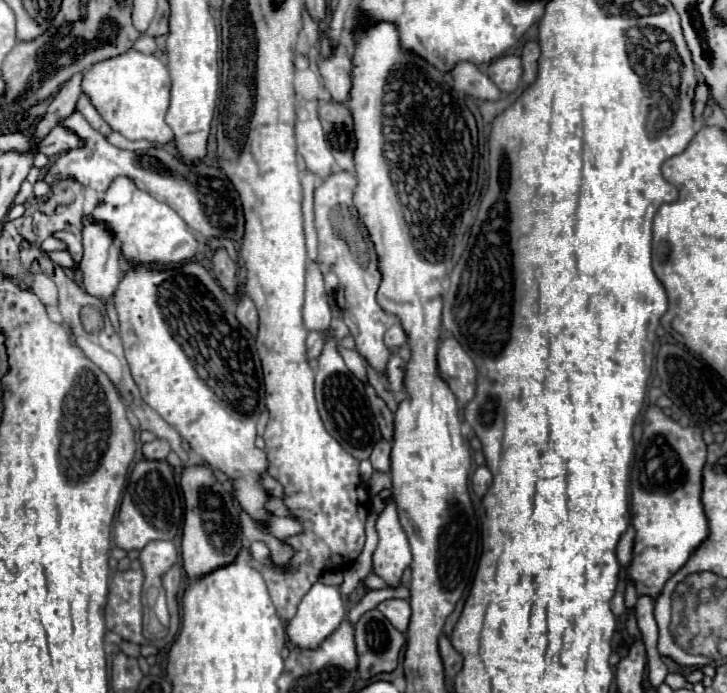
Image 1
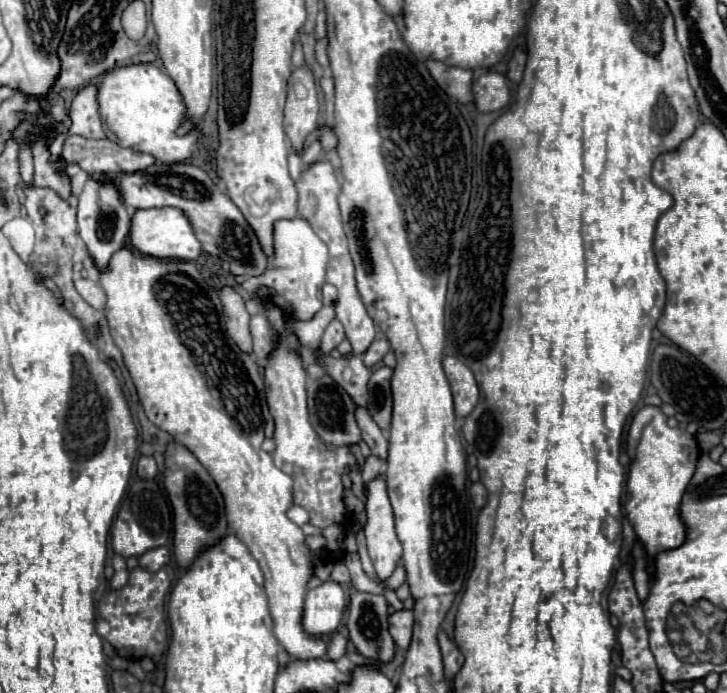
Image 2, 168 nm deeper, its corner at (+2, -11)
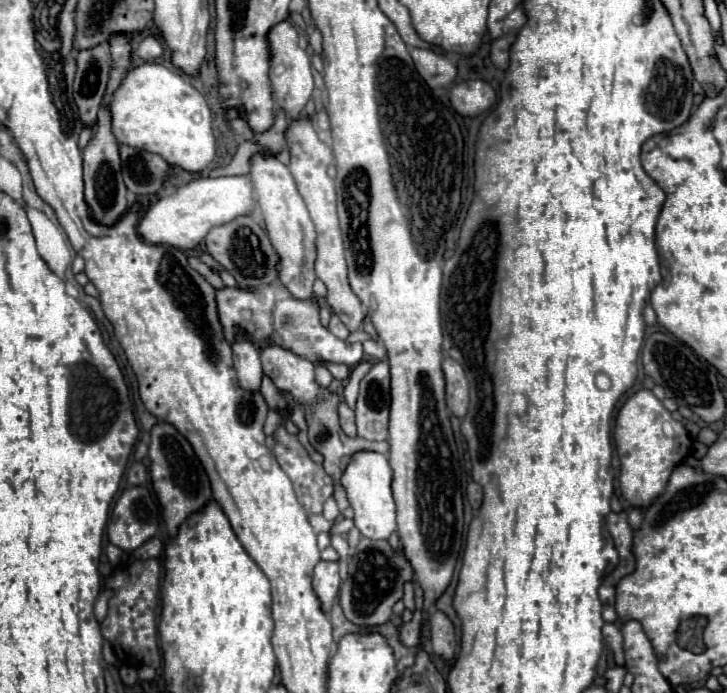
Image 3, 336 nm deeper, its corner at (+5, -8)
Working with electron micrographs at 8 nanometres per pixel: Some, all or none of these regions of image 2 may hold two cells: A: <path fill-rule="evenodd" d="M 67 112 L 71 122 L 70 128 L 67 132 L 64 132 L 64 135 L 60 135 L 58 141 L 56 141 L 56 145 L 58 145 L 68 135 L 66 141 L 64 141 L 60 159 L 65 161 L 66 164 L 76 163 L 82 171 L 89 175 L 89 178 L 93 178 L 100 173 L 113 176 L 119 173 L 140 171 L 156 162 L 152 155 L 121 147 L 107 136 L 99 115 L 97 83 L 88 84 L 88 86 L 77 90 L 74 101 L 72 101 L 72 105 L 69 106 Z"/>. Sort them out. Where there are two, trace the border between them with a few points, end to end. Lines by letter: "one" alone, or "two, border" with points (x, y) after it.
A: two, border (68, 136), (70, 134), (80, 134), (96, 139), (107, 137)

